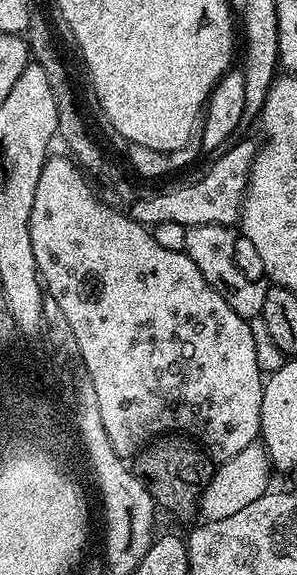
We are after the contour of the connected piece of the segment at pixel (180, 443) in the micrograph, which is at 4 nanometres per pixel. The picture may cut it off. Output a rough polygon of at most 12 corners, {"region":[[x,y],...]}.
{"region":[[164,435],[139,472],[161,510],[196,517],[214,462],[199,444]]}

